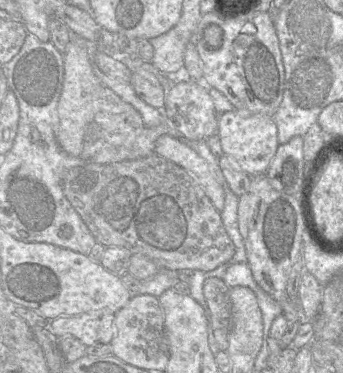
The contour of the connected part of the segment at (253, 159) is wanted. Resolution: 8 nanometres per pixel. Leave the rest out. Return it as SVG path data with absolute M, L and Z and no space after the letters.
M238 110L221 113L218 136L223 153L231 156L250 176L264 175L279 146L273 117L241 113Z

